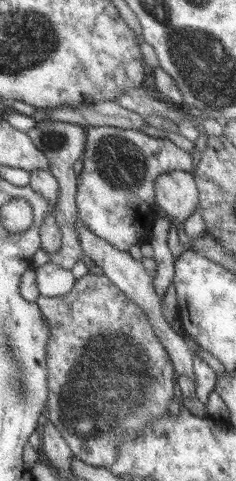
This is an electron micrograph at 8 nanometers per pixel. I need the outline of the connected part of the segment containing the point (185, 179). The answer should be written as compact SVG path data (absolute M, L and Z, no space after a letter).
M168 171L156 179L156 205L168 215L170 223L184 223L188 215L198 207L196 185L192 173Z

